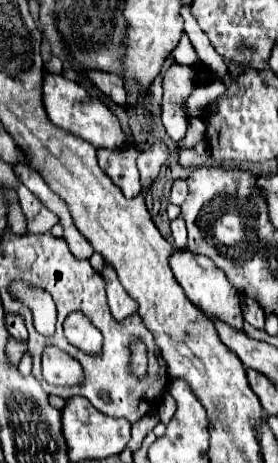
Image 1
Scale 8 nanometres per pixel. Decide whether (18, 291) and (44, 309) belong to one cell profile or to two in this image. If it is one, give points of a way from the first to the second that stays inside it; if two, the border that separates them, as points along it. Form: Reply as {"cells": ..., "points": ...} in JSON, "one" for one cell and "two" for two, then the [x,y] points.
{"cells":"one","points":[[31,302]]}

